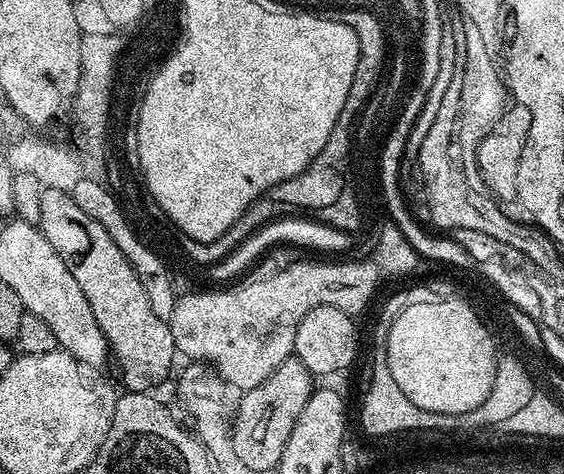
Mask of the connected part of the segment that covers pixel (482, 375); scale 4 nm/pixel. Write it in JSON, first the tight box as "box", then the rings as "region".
{"box":[387,299,497,416],"region":[[[444,299],[439,303],[416,303],[411,307],[407,307],[405,311],[398,315],[396,322],[393,323],[392,329],[389,331],[387,345],[389,370],[391,370],[397,386],[401,387],[401,391],[405,391],[405,395],[409,395],[409,399],[417,408],[429,412],[444,413],[447,416],[457,416],[458,413],[473,411],[474,408],[481,406],[481,403],[485,402],[485,399],[489,396],[489,391],[494,381],[495,364],[497,362],[496,340],[492,337],[491,333],[486,330],[480,314],[478,312],[474,313],[474,311],[466,305],[467,303],[468,302],[463,299]]]}

